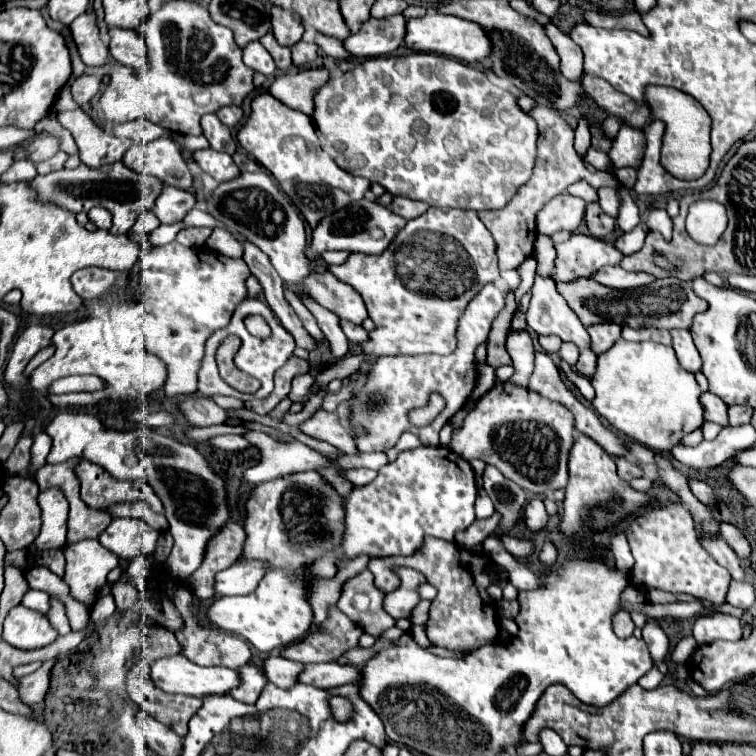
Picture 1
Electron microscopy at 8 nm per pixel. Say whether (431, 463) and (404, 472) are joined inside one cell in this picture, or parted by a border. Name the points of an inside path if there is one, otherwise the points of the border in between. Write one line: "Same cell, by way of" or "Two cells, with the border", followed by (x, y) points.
Same cell, by way of (417, 463)

